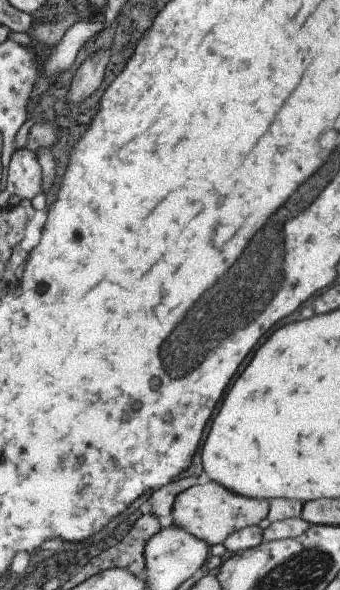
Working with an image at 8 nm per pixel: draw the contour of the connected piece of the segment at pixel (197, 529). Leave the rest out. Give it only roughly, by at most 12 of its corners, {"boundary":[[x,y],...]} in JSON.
{"boundary":[[210,478],[176,496],[171,515],[212,547],[260,524],[269,501]]}

